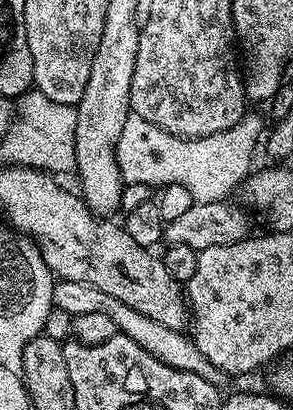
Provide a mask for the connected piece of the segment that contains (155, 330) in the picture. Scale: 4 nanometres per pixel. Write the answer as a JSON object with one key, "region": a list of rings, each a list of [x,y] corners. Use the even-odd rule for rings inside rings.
{"region":[[[61,280],[54,283],[54,304],[60,311],[63,310],[68,316],[78,317],[88,312],[106,313],[117,326],[117,329],[128,335],[132,340],[166,364],[174,368],[180,368],[186,372],[192,372],[196,376],[204,376],[204,380],[215,384],[223,381],[222,371],[217,370],[208,359],[202,355],[200,348],[196,348],[193,337],[187,336],[181,330],[168,328],[168,324],[160,324],[160,320],[152,320],[136,308],[128,308],[116,296],[108,296],[108,292],[102,292],[100,288],[94,288],[92,284],[80,284],[79,282],[63,282]]]}

